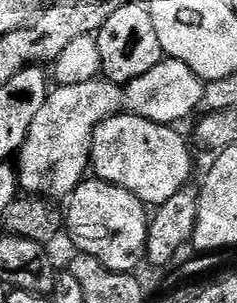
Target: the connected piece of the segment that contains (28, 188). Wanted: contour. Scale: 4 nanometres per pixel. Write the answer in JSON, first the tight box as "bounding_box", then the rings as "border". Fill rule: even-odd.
{"bounding_box":[18,58,205,200],"border":[[[173,58],[160,62],[158,68],[150,68],[146,76],[127,83],[126,88],[121,83],[107,80],[56,86],[49,93],[46,104],[38,108],[38,116],[34,116],[34,124],[30,124],[28,139],[18,152],[19,189],[25,195],[43,196],[49,200],[71,196],[89,173],[94,128],[98,128],[102,120],[127,112],[141,114],[146,120],[180,124],[183,118],[191,119],[200,110],[204,88],[205,83],[197,74]]]}

